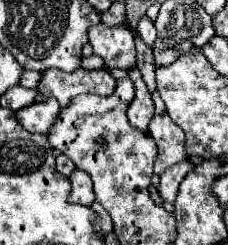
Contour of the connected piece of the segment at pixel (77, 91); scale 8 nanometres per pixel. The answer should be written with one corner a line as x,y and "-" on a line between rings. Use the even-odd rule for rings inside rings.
79,67
73,73
65,73
59,69
47,69
41,75
39,83
39,99
55,97
59,105
69,105
69,101
83,93
95,95
111,95
115,91
115,79
107,69
83,69

